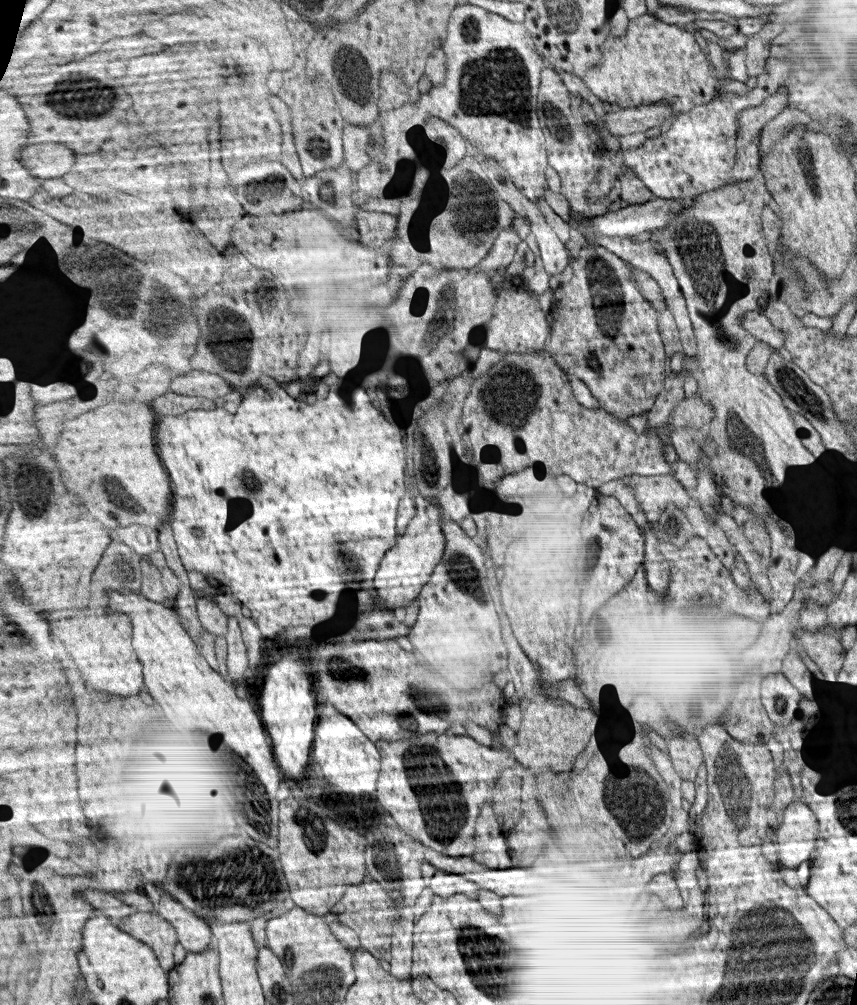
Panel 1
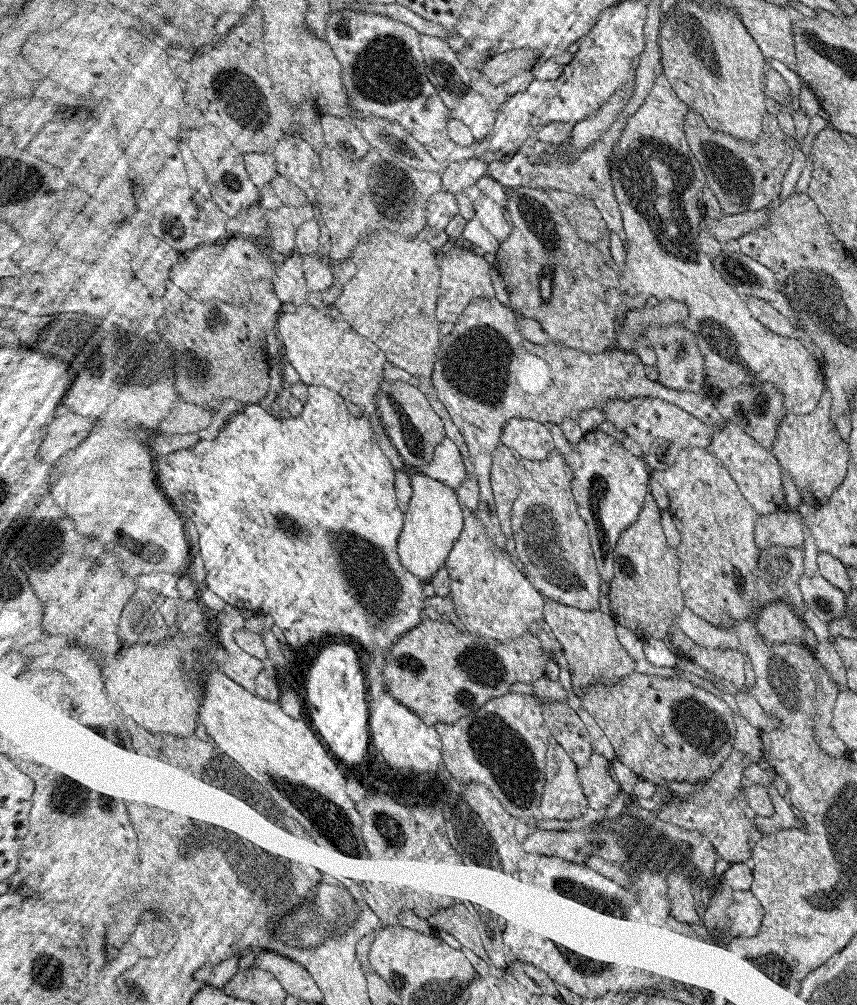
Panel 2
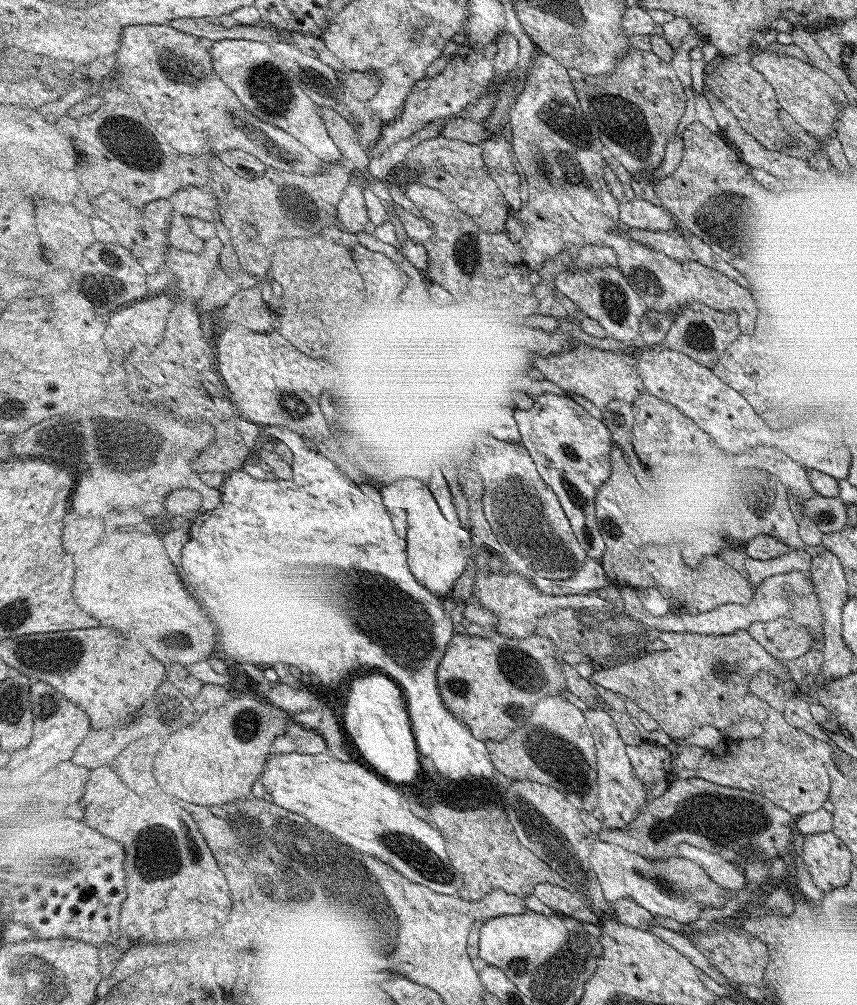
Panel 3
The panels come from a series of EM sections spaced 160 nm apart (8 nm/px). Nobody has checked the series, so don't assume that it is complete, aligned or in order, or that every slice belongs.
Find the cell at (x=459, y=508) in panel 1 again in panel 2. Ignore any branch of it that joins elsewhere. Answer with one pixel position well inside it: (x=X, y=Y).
(x=448, y=466)

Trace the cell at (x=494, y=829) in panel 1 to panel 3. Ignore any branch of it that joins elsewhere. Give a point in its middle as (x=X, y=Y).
(x=622, y=794)

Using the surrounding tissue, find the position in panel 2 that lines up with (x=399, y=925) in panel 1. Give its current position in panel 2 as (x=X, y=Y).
(x=498, y=935)

